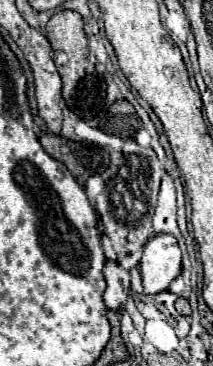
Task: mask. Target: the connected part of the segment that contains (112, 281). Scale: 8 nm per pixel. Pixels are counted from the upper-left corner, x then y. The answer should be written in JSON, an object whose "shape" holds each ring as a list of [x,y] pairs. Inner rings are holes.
{"shape":[[[106,261],[104,277],[106,277],[106,285],[108,285],[106,293],[104,293],[104,303],[110,311],[118,313],[122,309],[122,305],[126,303],[126,299],[128,299],[130,275],[118,263]]]}

